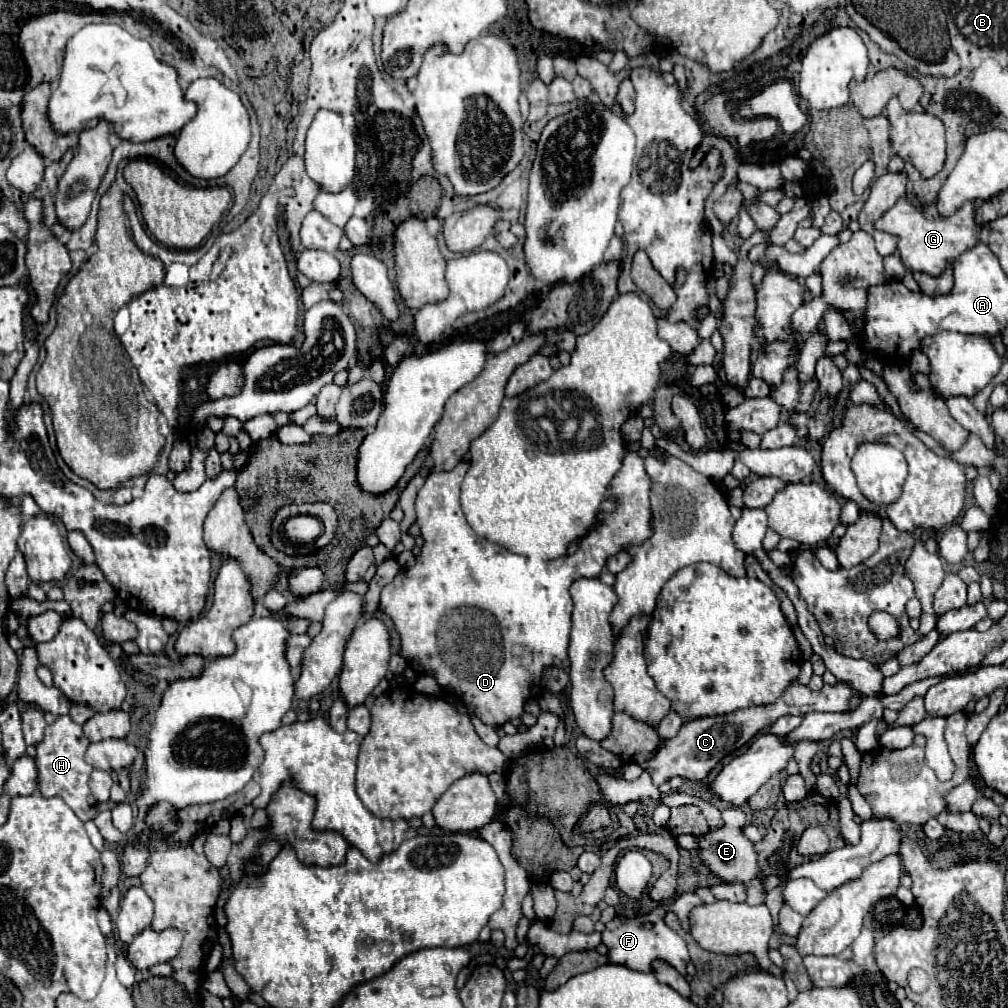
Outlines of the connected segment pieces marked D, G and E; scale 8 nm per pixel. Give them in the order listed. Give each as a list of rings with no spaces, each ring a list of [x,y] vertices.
[[[628,451],[622,469],[620,469],[618,475],[612,479],[612,483],[610,483],[610,487],[608,487],[608,491],[606,491],[606,497],[612,497],[612,499],[616,501],[616,507],[614,507],[612,511],[608,511],[608,513],[602,513],[602,511],[600,511],[600,513],[596,515],[594,527],[582,537],[580,547],[578,547],[578,551],[576,551],[574,555],[564,555],[564,557],[558,557],[558,559],[542,561],[542,559],[528,559],[528,557],[524,557],[524,555],[510,553],[510,551],[506,551],[504,547],[498,547],[496,543],[490,543],[490,541],[478,537],[478,535],[472,531],[472,527],[466,523],[466,517],[464,517],[462,509],[460,509],[460,483],[462,483],[462,479],[464,479],[466,471],[468,471],[468,463],[462,461],[462,463],[458,463],[458,465],[456,465],[454,469],[450,469],[450,471],[430,473],[430,475],[426,477],[426,483],[424,483],[424,487],[418,491],[418,499],[416,499],[418,525],[420,525],[420,529],[422,529],[422,537],[424,537],[426,543],[424,543],[424,547],[422,547],[422,551],[420,551],[416,563],[414,563],[412,567],[408,567],[408,569],[402,569],[402,571],[394,577],[394,581],[388,583],[388,585],[382,589],[382,595],[380,595],[380,609],[394,621],[396,631],[400,633],[400,641],[402,641],[400,655],[408,661],[408,665],[410,665],[412,669],[416,667],[418,675],[428,675],[428,671],[430,671],[430,675],[440,683],[440,687],[444,685],[450,693],[458,695],[458,697],[464,701],[464,705],[468,705],[468,709],[474,711],[476,717],[478,717],[482,723],[486,723],[486,725],[490,725],[490,727],[496,727],[496,725],[500,727],[500,725],[504,725],[504,723],[512,721],[512,719],[518,719],[518,717],[524,713],[524,703],[526,703],[528,699],[536,699],[539,697],[542,690],[541,679],[544,667],[552,667],[552,665],[554,665],[554,667],[562,667],[562,669],[568,669],[568,667],[570,667],[570,661],[568,661],[568,641],[570,641],[570,627],[572,627],[572,603],[570,603],[570,593],[568,593],[568,589],[570,589],[572,581],[576,581],[576,579],[580,579],[580,577],[598,577],[600,571],[604,569],[604,565],[606,565],[606,561],[608,561],[610,555],[614,555],[614,553],[618,553],[618,551],[624,551],[626,545],[640,545],[640,543],[644,543],[644,541],[652,535],[652,525],[650,525],[650,517],[652,517],[652,515],[650,515],[650,477],[648,477],[648,473],[646,473],[646,469],[644,469],[644,459],[642,459],[638,453]]]
[[[904,197],[898,199],[898,203],[886,211],[874,227],[878,231],[890,233],[898,237],[898,253],[906,269],[910,271],[922,271],[928,275],[940,275],[952,259],[956,259],[966,249],[974,247],[978,243],[980,225],[974,221],[974,203],[964,203],[952,217],[936,217],[928,219],[924,213],[920,213],[914,205],[910,205]]]
[[[738,807],[726,809],[726,811],[722,813],[722,817],[724,817],[724,821],[726,821],[726,827],[714,829],[714,831],[710,831],[710,833],[706,833],[706,835],[700,837],[700,849],[702,849],[700,857],[702,857],[702,861],[710,867],[710,871],[716,873],[718,877],[722,877],[726,883],[738,883],[738,881],[746,883],[746,887],[748,887],[748,899],[746,899],[746,903],[748,903],[748,905],[764,903],[764,891],[762,891],[762,885],[760,885],[762,881],[758,879],[760,867],[758,867],[758,861],[756,861],[754,845],[752,845],[752,841],[748,841],[748,839],[740,833],[740,827],[748,825],[750,821],[748,821],[748,817],[742,813],[742,809],[738,809]]]

